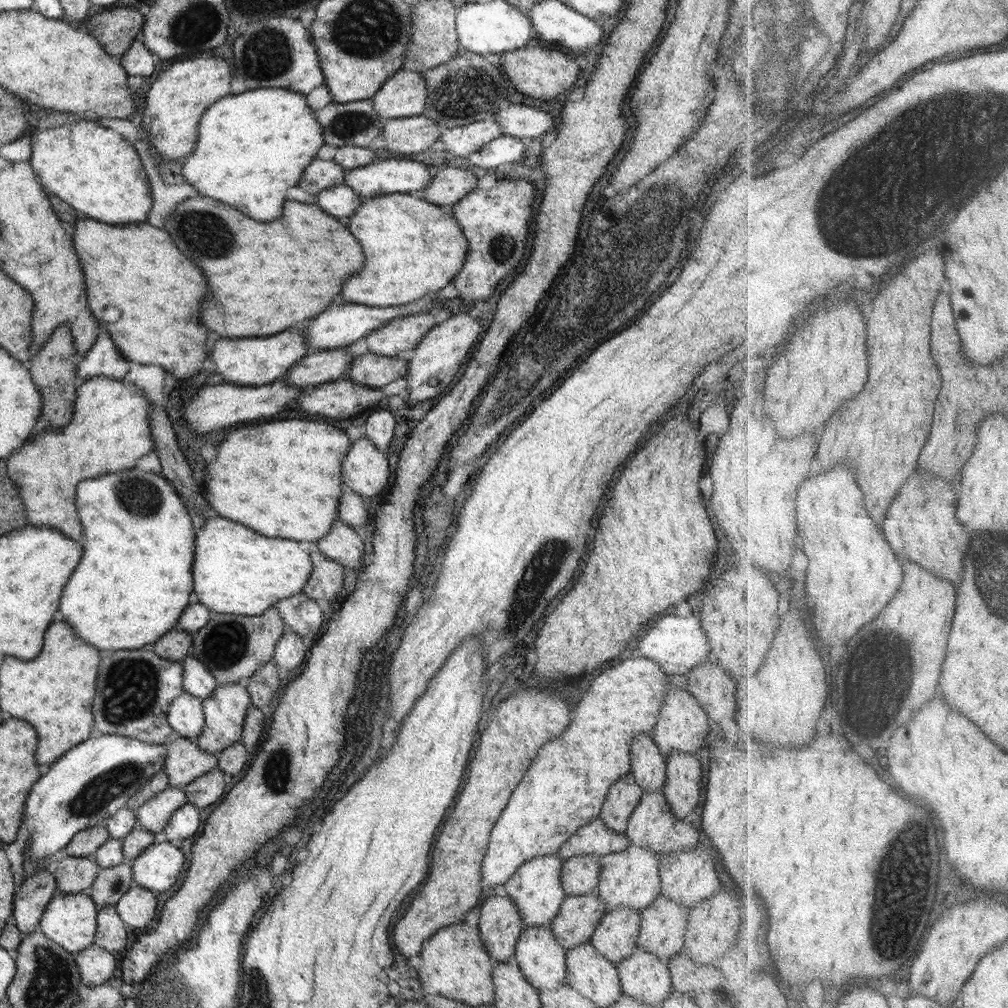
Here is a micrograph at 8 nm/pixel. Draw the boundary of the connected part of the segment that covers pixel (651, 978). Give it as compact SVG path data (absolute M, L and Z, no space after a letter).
M638 946L634 947L629 957L622 959L616 965L622 994L634 997L640 1003L652 1005L653 1007L658 1006L673 992L670 969L667 967L667 962L660 960L652 953L644 951L644 949L638 948Z

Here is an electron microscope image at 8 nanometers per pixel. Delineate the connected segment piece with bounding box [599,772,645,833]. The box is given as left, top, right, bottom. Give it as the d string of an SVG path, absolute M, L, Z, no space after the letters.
M631 772L622 776L616 784L612 784L599 819L603 820L602 823L610 831L624 833L628 826L628 820L644 793L644 789L636 783Z

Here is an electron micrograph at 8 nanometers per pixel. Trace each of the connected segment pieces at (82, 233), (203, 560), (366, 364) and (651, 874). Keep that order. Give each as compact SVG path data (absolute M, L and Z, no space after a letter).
M86 218L74 222L72 242L82 264L88 308L92 316L100 324L108 324L102 320L104 310L108 306L120 310L120 320L110 322L112 326L106 326L106 330L127 360L144 365L162 366L176 378L196 376L200 372L202 360L206 358L206 328L196 324L202 296L206 294L206 280L196 268L196 264L192 264L192 260L186 260L184 254L176 248L176 244L172 244L168 232L148 222L111 225Z
M220 515L210 517L204 527L196 531L194 540L194 594L198 602L218 614L242 614L242 616L258 616L276 601L292 597L303 592L304 585L314 569L314 564L308 552L304 552L294 540L268 538L244 528L242 524L220 518Z
M369 352L354 357L345 377L356 384L380 389L398 378L406 378L406 373L408 373L408 361Z
M632 844L622 852L599 857L600 878L598 879L600 879L600 883L595 893L604 900L607 910L628 907L640 911L650 906L662 891L658 874L660 859L660 855Z

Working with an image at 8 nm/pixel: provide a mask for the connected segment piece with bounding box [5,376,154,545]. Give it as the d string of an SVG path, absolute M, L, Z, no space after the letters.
M94 376L90 380L80 382L76 394L74 414L68 426L64 426L62 430L39 427L40 432L44 434L28 440L20 450L16 450L5 461L8 476L20 492L22 504L26 508L28 523L59 529L64 536L68 536L69 540L83 545L82 522L78 520L75 502L77 484L88 478L114 474L137 466L139 458L154 450L154 440L150 436L150 424L148 424L150 400L142 388L134 384L124 384L123 380L114 380L108 376Z

